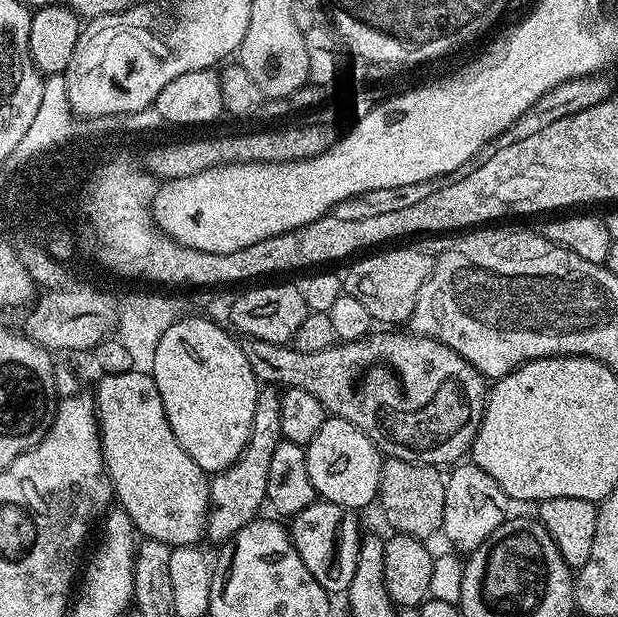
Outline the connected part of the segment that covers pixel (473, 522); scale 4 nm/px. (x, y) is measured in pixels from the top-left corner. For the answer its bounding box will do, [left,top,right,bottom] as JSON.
[443,463,507,551]

